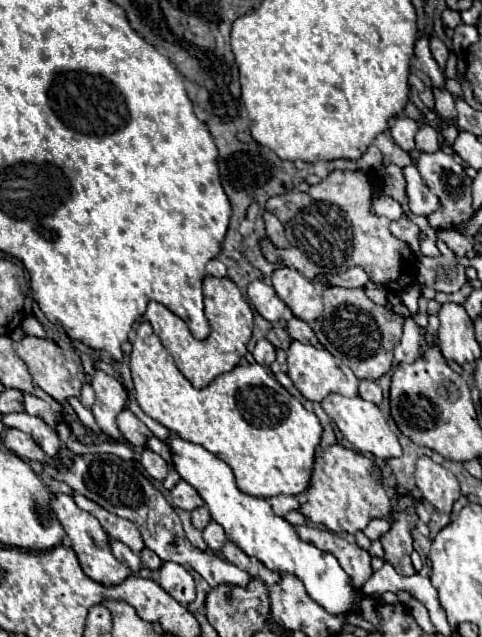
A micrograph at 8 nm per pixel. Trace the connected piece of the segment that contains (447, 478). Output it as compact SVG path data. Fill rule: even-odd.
M422 456L416 464L416 488L424 500L446 514L450 514L452 504L460 498L460 484L456 476L432 462L428 456Z

